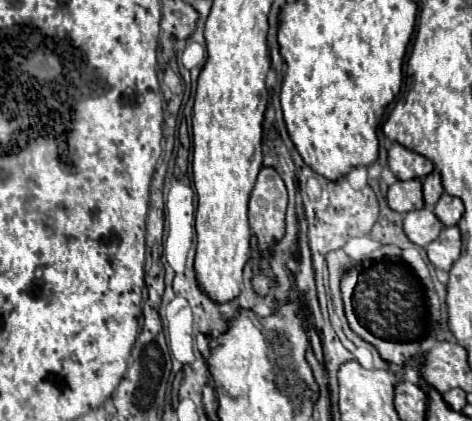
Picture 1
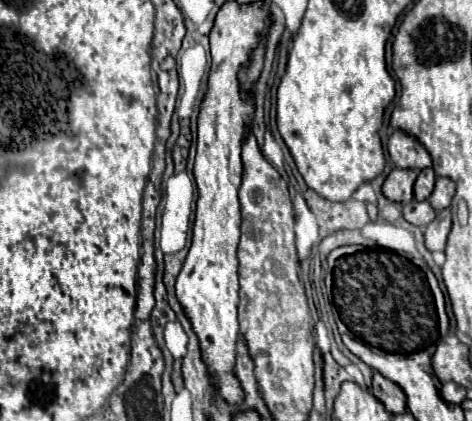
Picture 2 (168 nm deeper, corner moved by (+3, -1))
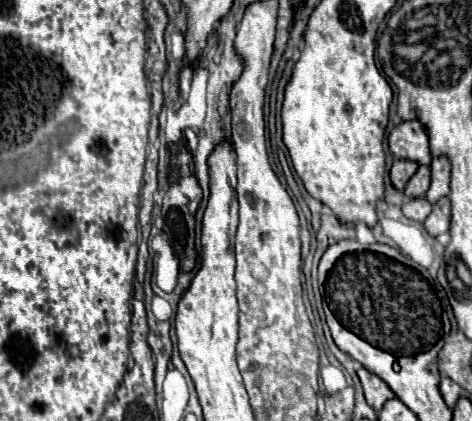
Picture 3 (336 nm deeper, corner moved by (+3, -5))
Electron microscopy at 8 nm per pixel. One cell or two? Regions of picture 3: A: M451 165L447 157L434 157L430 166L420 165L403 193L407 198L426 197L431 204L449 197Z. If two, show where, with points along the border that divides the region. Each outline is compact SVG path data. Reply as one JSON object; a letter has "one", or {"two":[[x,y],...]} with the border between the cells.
{"A":{"two":[[429,166],[430,183],[425,196]]}}

